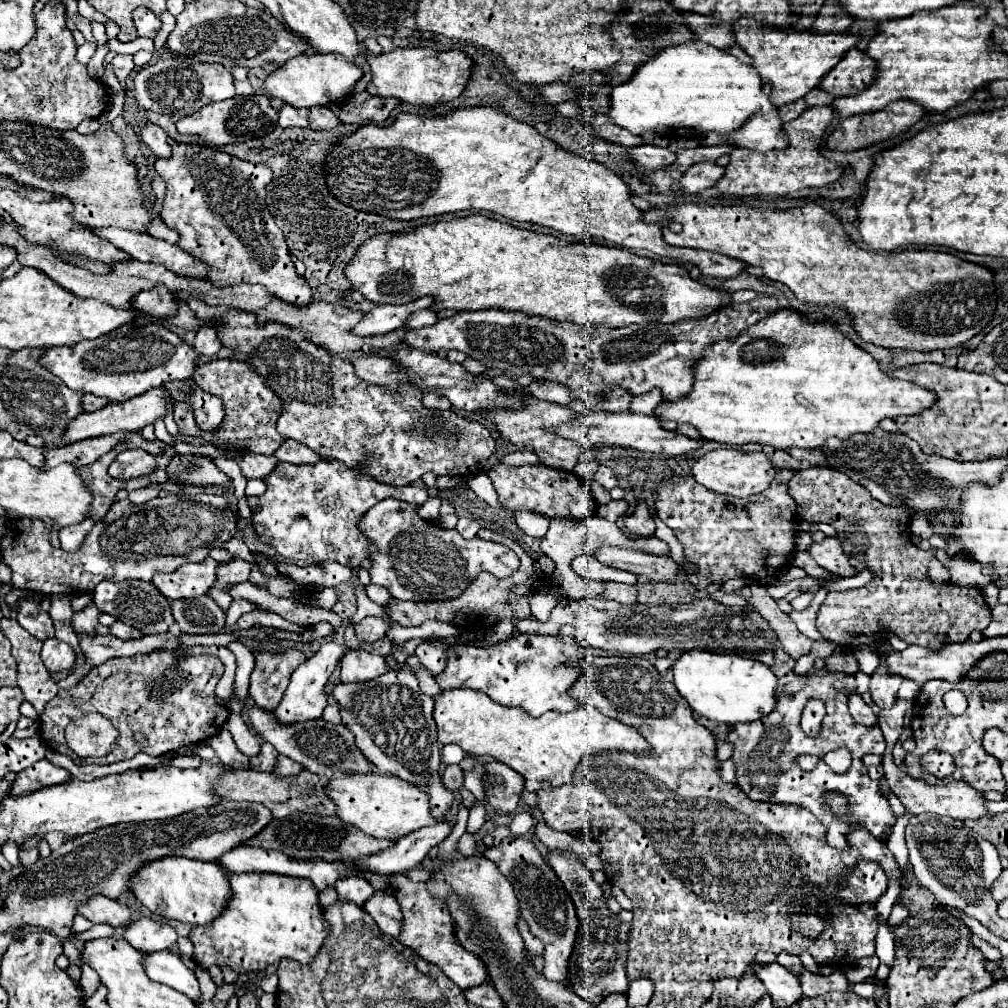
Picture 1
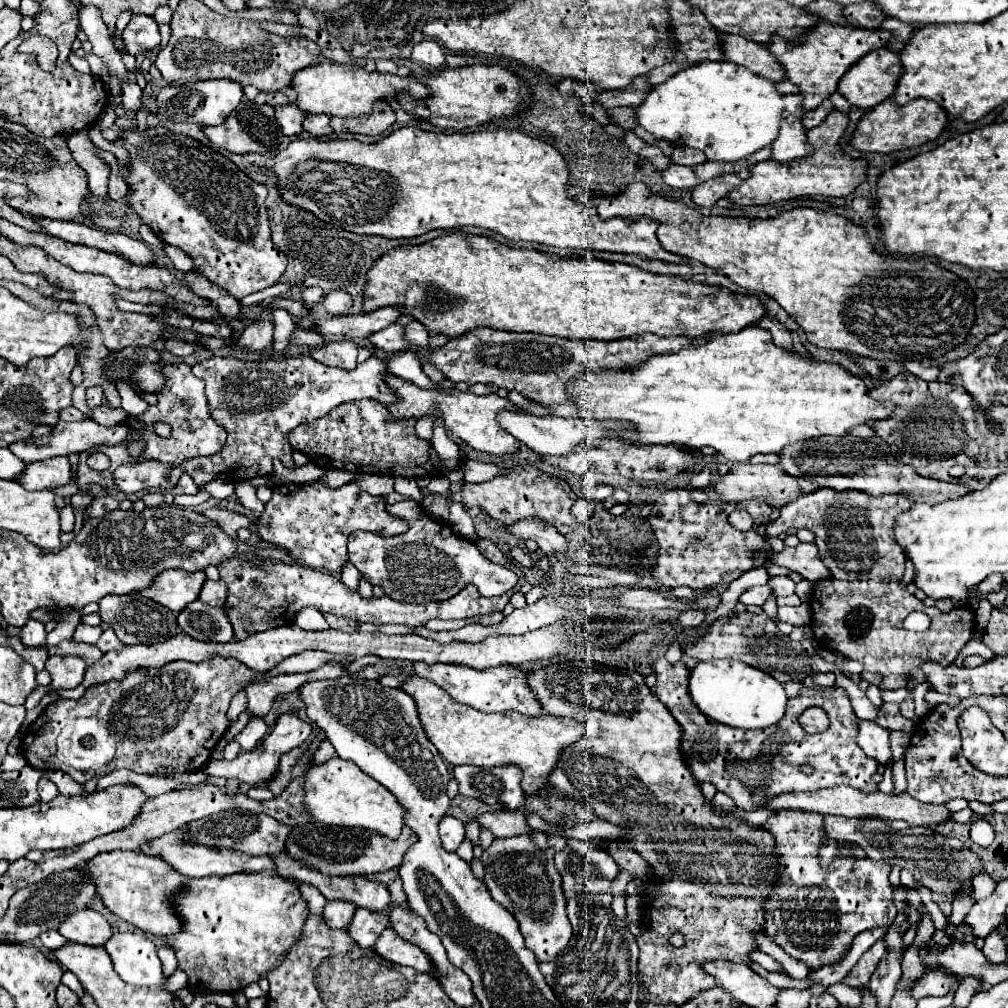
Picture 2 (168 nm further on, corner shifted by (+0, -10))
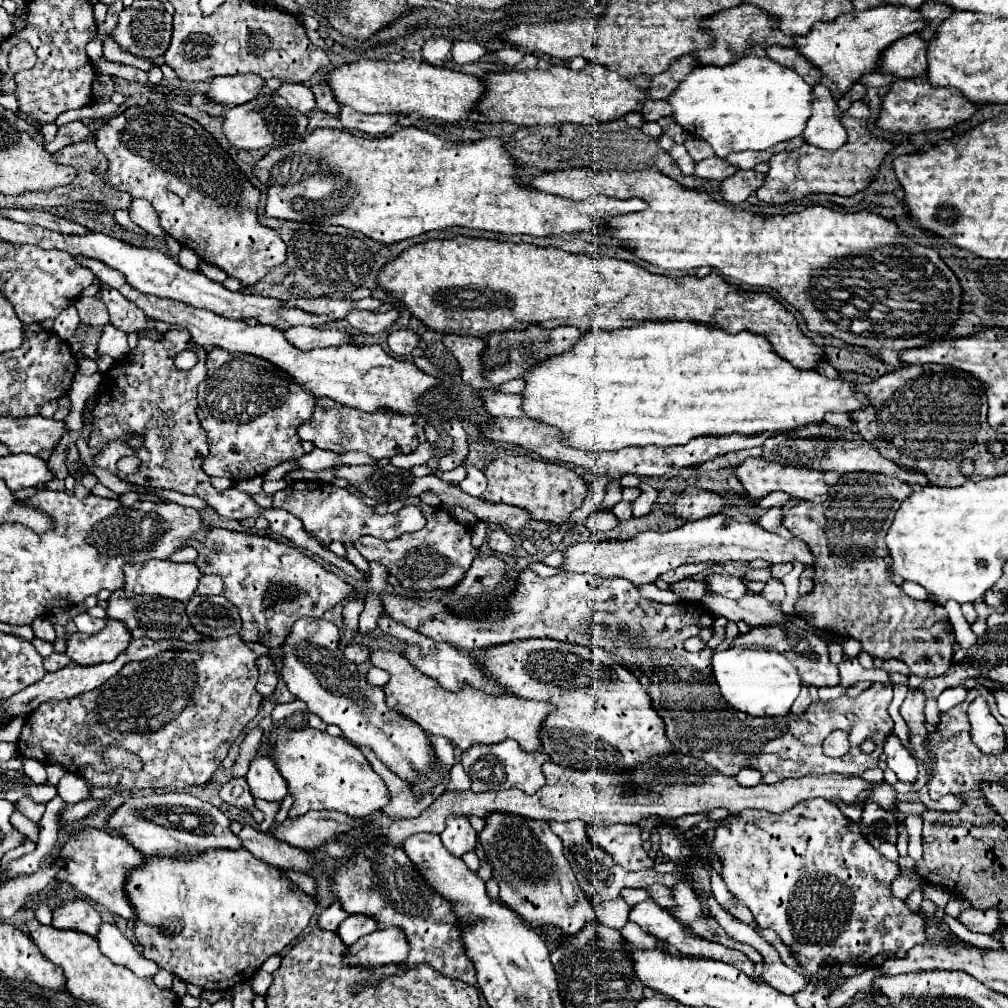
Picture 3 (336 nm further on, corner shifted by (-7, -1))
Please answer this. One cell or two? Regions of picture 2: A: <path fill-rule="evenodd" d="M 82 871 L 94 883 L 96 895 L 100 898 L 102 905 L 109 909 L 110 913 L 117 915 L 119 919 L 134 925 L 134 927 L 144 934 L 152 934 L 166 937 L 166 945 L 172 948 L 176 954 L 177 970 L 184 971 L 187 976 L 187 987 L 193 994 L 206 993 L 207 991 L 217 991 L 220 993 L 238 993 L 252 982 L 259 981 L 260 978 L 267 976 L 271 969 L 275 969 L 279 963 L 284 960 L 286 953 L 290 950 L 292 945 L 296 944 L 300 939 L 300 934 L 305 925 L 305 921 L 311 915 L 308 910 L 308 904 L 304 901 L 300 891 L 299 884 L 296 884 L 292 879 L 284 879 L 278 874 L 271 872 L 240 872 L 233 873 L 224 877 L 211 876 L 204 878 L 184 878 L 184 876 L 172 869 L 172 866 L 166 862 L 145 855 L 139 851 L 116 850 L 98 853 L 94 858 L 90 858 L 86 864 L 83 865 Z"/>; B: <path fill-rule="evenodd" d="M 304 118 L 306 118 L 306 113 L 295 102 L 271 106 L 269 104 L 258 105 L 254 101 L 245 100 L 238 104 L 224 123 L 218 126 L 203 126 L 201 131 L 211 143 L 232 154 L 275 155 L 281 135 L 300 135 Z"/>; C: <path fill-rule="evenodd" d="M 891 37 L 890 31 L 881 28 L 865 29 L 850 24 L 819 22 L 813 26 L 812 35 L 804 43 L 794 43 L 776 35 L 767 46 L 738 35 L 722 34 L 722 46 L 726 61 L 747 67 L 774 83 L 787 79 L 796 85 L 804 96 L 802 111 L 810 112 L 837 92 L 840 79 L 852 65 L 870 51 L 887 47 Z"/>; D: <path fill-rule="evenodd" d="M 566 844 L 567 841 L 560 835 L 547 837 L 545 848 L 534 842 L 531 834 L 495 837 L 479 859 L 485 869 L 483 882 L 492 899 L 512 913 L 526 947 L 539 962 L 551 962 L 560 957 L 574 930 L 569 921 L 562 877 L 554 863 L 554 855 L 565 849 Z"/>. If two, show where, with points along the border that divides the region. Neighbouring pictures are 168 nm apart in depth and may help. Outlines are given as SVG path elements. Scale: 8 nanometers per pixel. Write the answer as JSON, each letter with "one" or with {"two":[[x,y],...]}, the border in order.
{"A":{"two":[[185,878],[170,900],[171,909],[181,925],[177,932],[168,933],[165,936]]},"B":{"two":[[274,106],[274,119],[280,135]]},"C":{"two":[[767,46],[769,52],[781,65],[786,78]]},"D":"one"}

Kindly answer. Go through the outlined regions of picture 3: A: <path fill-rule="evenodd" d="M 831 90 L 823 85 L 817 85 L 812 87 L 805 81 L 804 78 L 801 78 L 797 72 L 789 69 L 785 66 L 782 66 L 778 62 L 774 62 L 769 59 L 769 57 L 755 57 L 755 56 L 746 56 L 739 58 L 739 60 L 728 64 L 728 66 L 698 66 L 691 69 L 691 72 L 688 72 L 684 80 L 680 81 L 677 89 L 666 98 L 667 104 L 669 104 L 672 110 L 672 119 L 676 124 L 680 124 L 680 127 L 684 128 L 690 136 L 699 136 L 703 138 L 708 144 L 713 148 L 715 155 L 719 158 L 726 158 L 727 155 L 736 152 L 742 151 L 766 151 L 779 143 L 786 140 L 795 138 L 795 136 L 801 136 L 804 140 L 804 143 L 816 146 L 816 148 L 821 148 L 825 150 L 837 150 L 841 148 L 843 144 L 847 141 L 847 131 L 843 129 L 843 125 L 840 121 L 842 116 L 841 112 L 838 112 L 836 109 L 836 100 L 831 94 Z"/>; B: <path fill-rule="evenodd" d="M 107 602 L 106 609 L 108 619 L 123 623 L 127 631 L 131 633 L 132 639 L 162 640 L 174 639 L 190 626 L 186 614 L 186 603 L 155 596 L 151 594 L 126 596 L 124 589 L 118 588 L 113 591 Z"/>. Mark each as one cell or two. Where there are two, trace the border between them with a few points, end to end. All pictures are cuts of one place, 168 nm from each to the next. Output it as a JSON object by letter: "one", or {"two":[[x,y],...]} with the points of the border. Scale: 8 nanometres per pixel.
{"A":{"two":[[813,87],[811,90],[810,116],[802,129],[801,135]]},"B":"one"}

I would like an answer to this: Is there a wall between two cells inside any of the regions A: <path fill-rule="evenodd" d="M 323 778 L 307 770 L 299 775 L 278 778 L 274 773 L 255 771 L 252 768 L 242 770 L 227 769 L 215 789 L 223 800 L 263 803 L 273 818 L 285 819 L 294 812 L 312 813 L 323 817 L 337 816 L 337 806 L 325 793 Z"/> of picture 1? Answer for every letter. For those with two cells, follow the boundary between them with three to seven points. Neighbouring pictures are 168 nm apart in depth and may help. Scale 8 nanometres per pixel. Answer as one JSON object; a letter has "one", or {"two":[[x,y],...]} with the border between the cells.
{"A":"one"}

